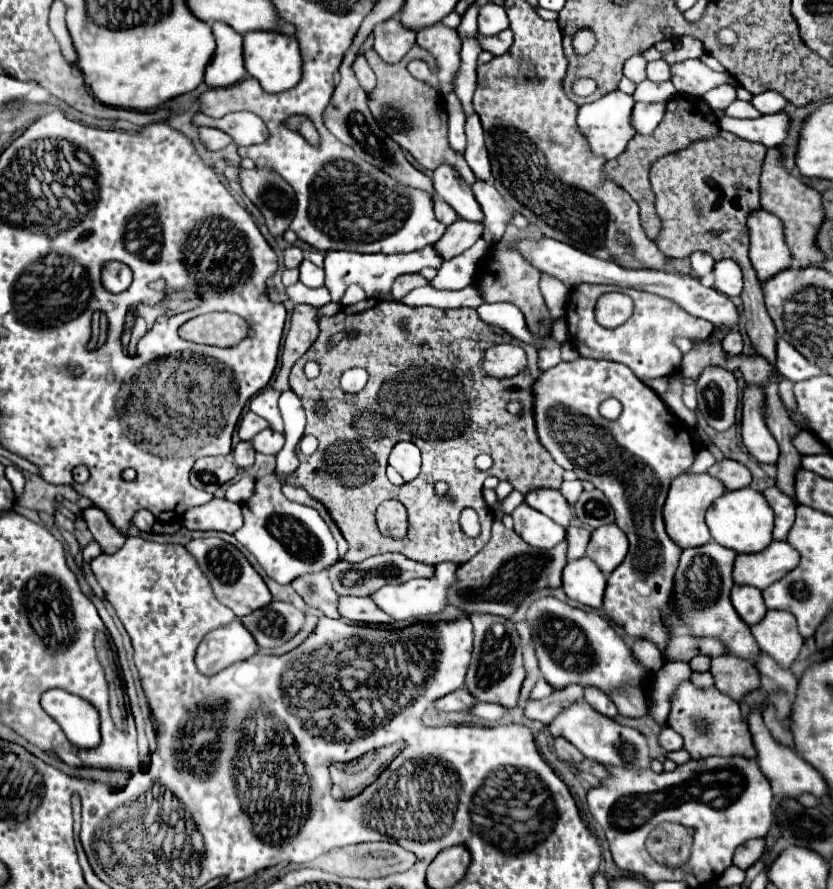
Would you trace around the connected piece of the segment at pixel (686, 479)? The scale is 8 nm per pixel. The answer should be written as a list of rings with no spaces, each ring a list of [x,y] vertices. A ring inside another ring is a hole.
[[[682,474],[682,476],[674,478],[666,504],[664,504],[664,524],[666,524],[668,536],[682,550],[704,546],[706,542],[712,540],[708,526],[704,522],[704,512],[718,496],[722,496],[722,492],[724,492],[722,482],[716,478],[710,478],[708,474]]]

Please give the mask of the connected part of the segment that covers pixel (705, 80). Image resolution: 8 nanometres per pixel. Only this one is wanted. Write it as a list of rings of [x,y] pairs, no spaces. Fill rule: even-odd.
[[[684,60],[670,68],[672,84],[678,92],[690,96],[704,96],[708,90],[718,88],[722,84],[738,86],[738,82],[728,72],[714,72],[704,66],[700,60]]]

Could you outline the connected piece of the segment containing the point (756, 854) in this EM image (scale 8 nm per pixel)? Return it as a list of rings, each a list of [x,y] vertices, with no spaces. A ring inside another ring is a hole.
[[[752,838],[750,842],[744,842],[742,846],[738,846],[734,854],[734,866],[742,870],[750,868],[762,856],[764,848],[766,848],[766,838]]]

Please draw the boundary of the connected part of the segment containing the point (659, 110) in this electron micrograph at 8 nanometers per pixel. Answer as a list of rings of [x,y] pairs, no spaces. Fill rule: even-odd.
[[[636,104],[630,116],[630,122],[636,134],[652,134],[654,128],[662,122],[666,104]]]

